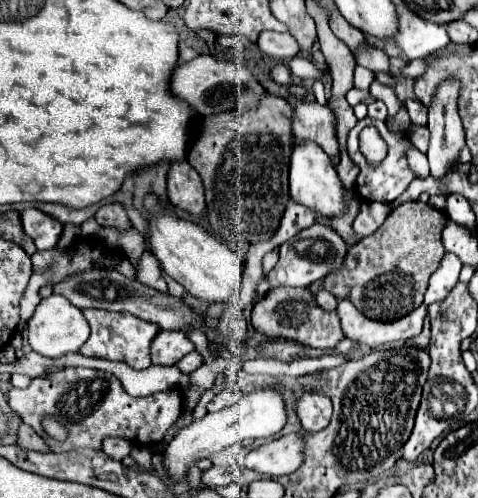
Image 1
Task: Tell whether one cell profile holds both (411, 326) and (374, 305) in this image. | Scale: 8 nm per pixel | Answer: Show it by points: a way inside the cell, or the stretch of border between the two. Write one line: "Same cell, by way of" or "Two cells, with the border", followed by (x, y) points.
Two cells, with the border (338, 301), (351, 301), (352, 305), (364, 317), (379, 322), (399, 321), (399, 318), (407, 317), (407, 314), (410, 314), (424, 303)

